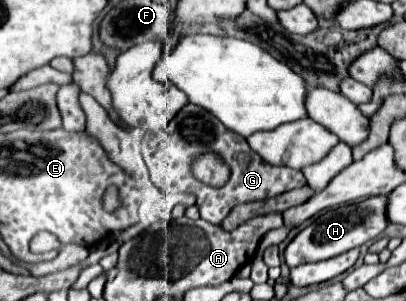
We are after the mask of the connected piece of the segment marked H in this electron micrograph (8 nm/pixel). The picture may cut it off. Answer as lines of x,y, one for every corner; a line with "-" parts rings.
376,195
376,197
368,197
360,203
348,203
336,209
328,209
324,213
320,213
318,217
312,219
312,223
302,229
286,247
284,251
284,261
286,265
298,267
302,263
316,263
316,261
326,261
330,257
342,255
354,247
364,245
370,239
376,239
388,225
388,215
386,215
386,205
388,205
388,197
386,195

